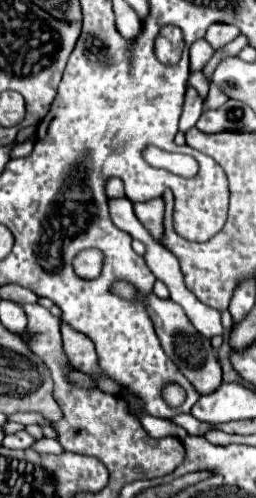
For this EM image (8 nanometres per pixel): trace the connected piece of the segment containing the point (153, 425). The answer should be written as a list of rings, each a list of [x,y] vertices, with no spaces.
[[[143,414],[140,417],[140,423],[156,439],[166,437],[166,435],[174,435],[178,439],[184,439],[188,435],[186,431],[182,431],[182,427],[168,423],[168,419],[160,419],[160,417],[152,417],[152,415]]]

